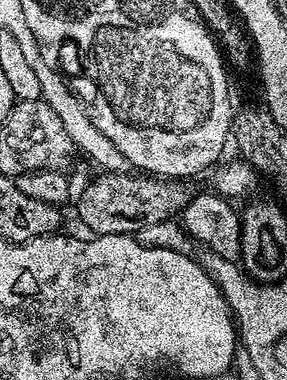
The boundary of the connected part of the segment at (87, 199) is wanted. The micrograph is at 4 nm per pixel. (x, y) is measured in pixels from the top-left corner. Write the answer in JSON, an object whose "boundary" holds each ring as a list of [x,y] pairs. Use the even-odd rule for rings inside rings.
{"boundary":[[[103,172],[97,176],[83,189],[76,205],[81,221],[96,237],[137,234],[146,225],[181,214],[194,194],[189,184],[181,180],[149,175],[134,177],[129,172]]]}

